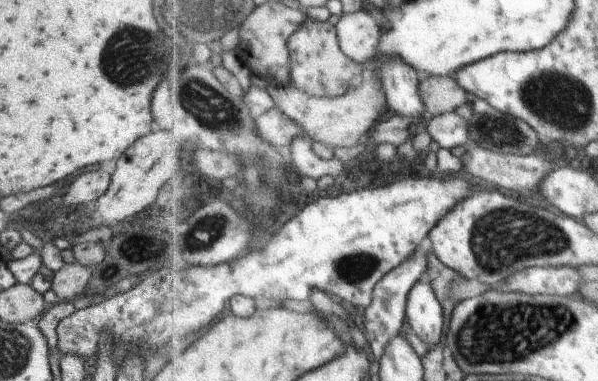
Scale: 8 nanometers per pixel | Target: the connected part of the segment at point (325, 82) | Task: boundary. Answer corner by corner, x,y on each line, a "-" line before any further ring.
309,17
290,37
290,83
289,85
312,96
339,97
357,85
364,72
364,64
356,62
341,49
336,25
317,22

